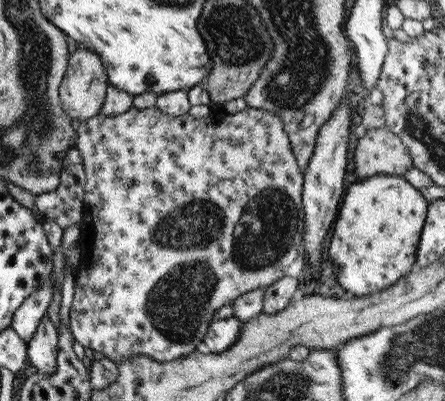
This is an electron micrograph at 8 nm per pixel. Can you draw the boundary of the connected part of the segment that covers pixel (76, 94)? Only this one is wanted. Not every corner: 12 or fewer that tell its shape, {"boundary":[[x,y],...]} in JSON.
{"boundary":[[68,55],[58,87],[63,113],[79,122],[100,114],[108,85],[99,57]]}

